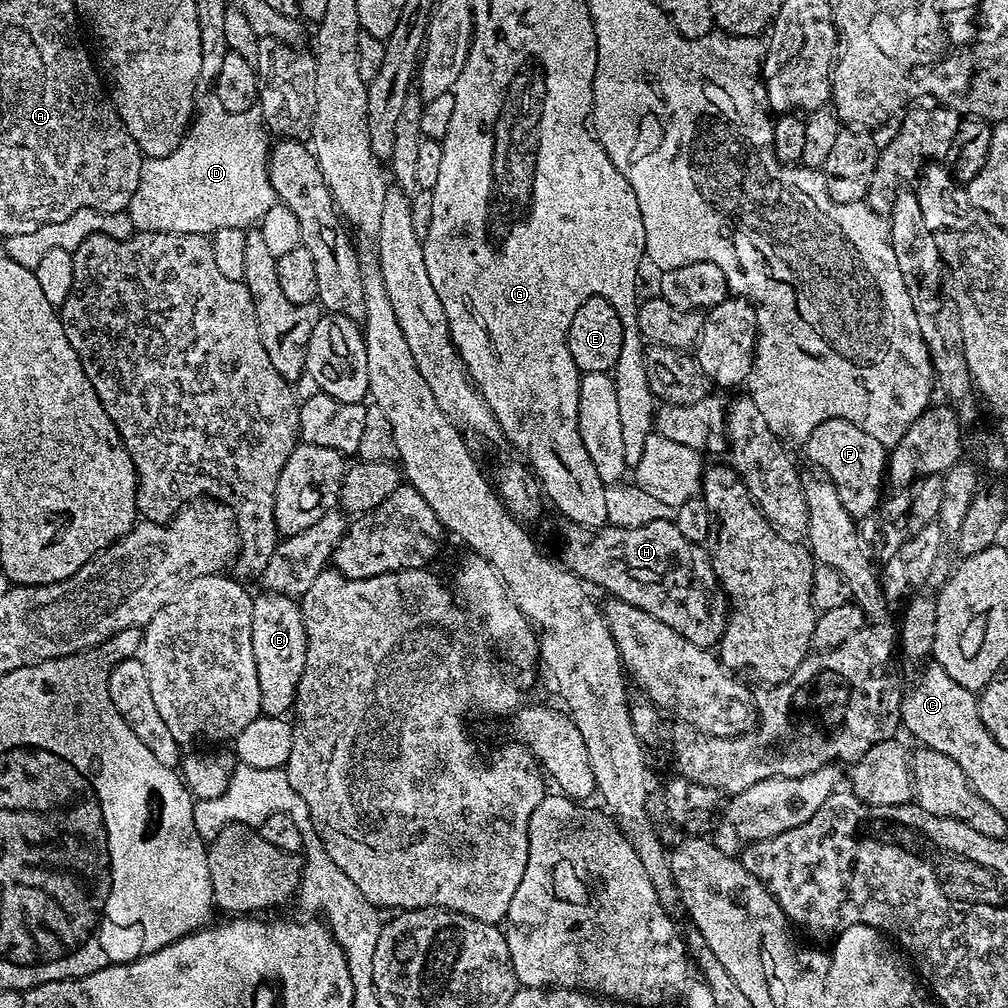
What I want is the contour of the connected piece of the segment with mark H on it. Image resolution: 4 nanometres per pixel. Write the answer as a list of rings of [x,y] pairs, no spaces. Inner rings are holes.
[[[561,519],[559,523],[558,560],[569,572],[589,585],[601,584],[609,597],[666,622],[670,630],[682,634],[694,646],[712,650],[719,645],[728,625],[728,597],[714,574],[711,555],[684,537],[676,523],[658,520],[637,528],[607,523],[592,531],[573,520]]]

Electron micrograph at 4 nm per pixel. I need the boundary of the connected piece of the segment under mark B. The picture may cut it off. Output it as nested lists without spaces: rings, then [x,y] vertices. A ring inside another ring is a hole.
[[[267,590],[261,593],[261,596],[257,595],[252,601],[252,641],[254,666],[258,670],[260,711],[266,716],[284,716],[293,711],[296,703],[296,687],[306,666],[306,621],[301,605],[293,597]]]

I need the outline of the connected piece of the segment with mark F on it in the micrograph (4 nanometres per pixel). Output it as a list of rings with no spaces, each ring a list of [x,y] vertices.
[[[830,418],[822,422],[822,426],[814,426],[814,430],[803,441],[802,448],[812,464],[817,464],[819,471],[838,490],[838,498],[842,506],[854,518],[868,516],[882,499],[884,484],[886,485],[886,445],[878,442],[878,438],[870,438],[862,426],[850,422],[846,418]]]

